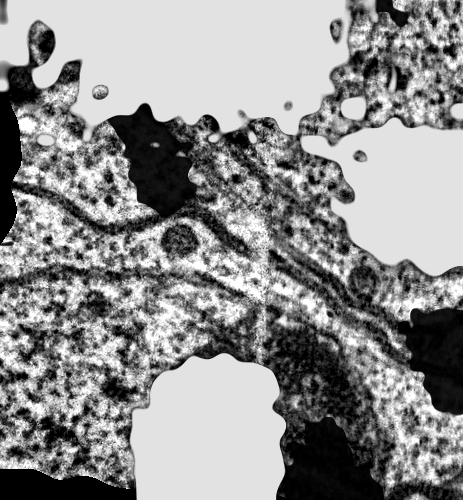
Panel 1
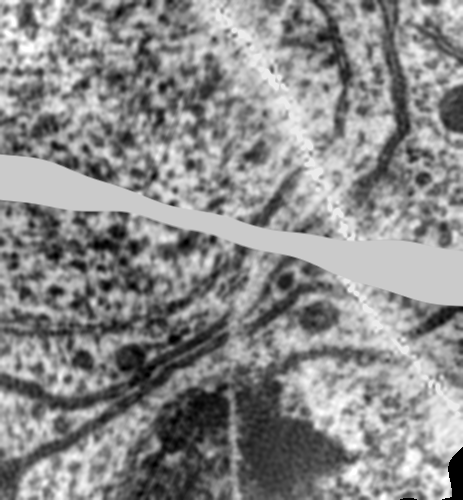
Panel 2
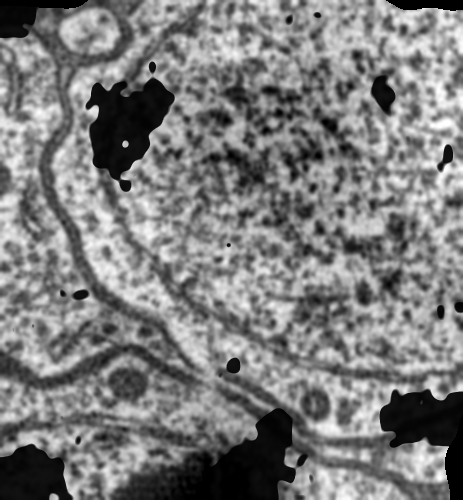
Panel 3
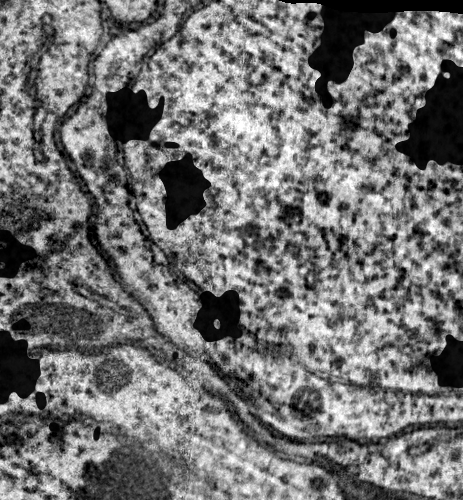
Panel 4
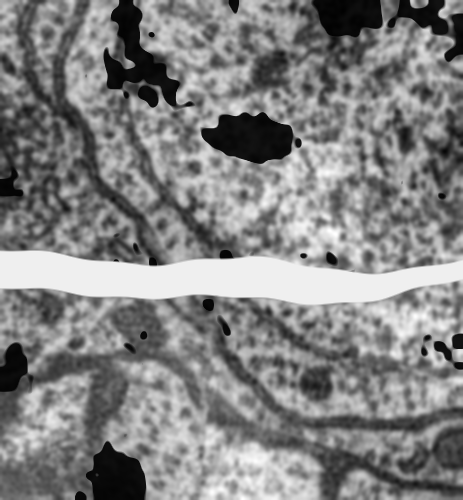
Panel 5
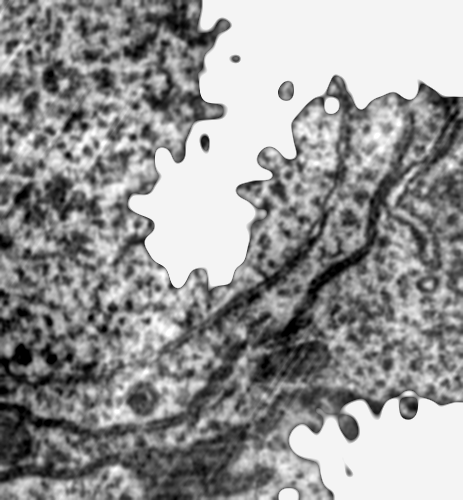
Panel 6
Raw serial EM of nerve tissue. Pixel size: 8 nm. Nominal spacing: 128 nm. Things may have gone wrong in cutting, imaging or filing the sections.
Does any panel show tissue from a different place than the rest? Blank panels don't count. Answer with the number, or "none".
none

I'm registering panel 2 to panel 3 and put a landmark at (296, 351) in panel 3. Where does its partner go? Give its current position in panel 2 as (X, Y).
(144, 319)

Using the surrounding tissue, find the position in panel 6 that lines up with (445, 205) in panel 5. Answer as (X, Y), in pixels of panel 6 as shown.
(17, 243)

